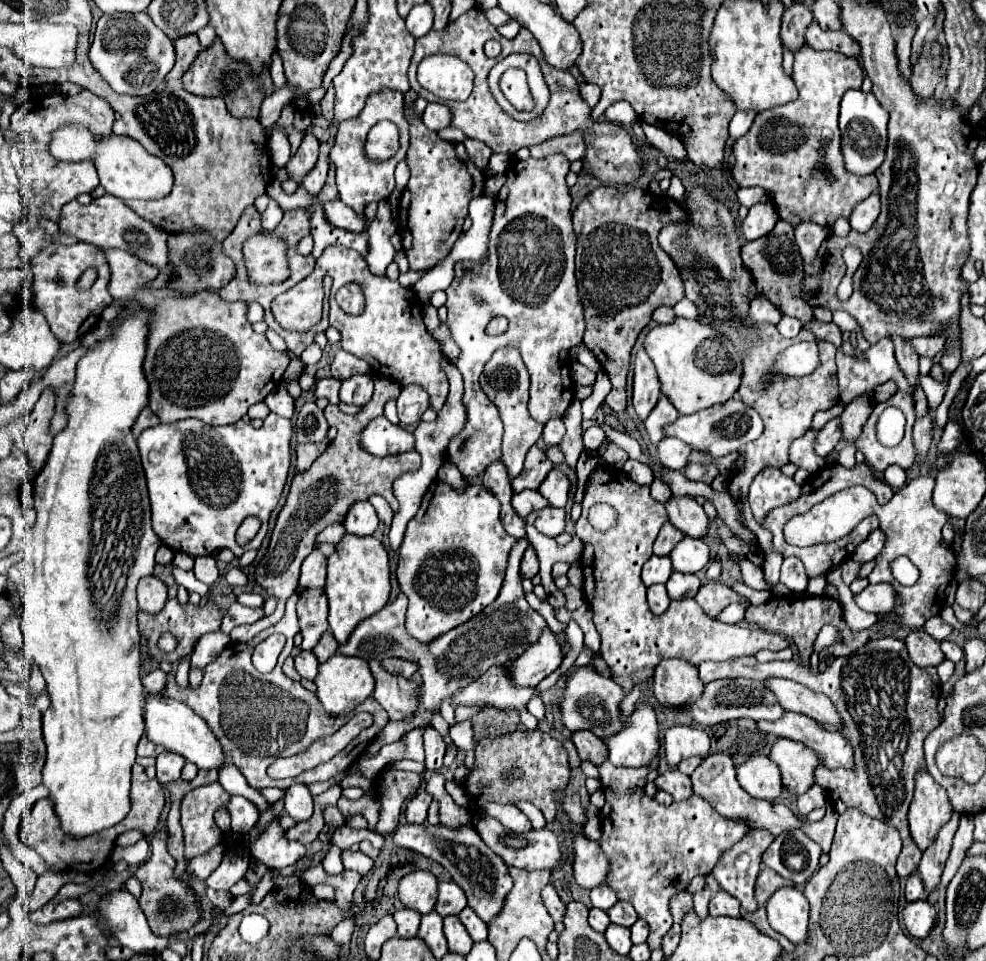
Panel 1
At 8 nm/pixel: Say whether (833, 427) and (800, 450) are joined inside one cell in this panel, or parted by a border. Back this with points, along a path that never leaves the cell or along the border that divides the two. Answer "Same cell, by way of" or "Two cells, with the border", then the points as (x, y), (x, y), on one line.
Two cells, with the border (818, 431), (818, 435), (816, 435), (816, 442), (814, 445), (815, 452), (825, 459)

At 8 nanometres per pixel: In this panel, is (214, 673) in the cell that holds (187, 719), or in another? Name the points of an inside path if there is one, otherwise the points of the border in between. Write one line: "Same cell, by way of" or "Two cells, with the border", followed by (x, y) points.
Two cells, with the border (160, 693), (167, 698), (183, 702), (195, 714), (204, 718), (205, 722), (213, 729), (215, 736), (219, 739), (224, 753), (228, 756)

